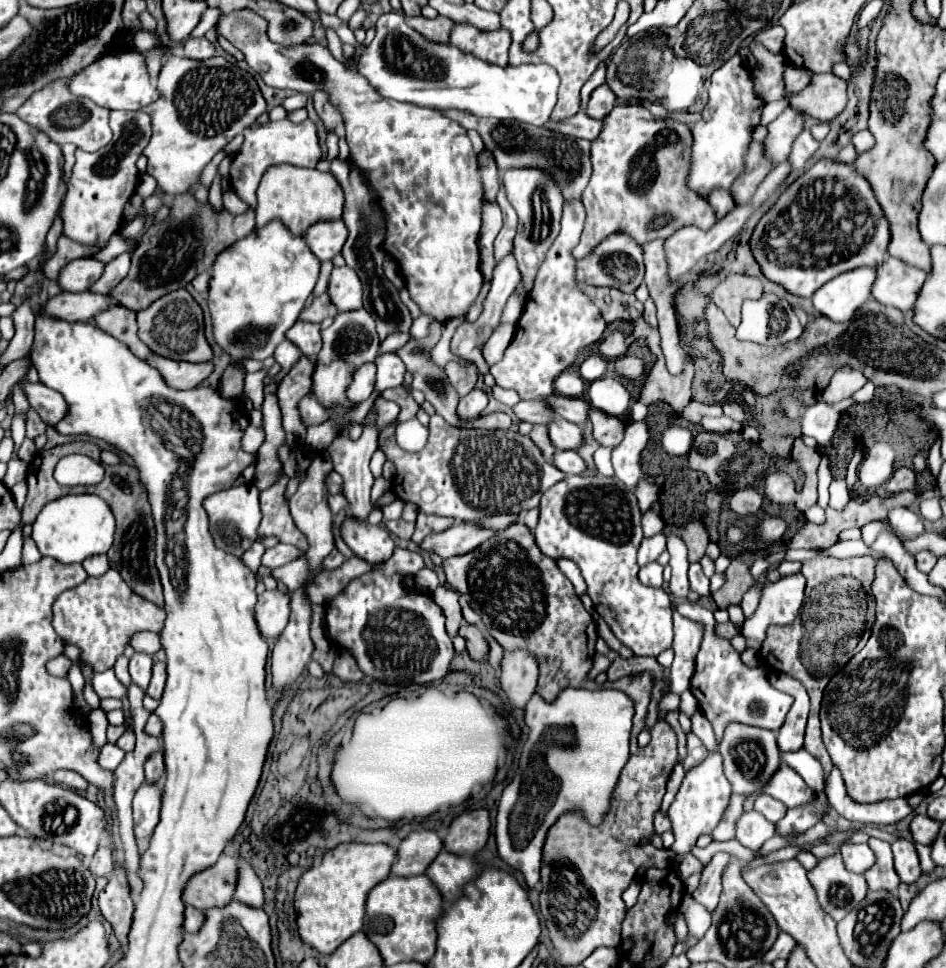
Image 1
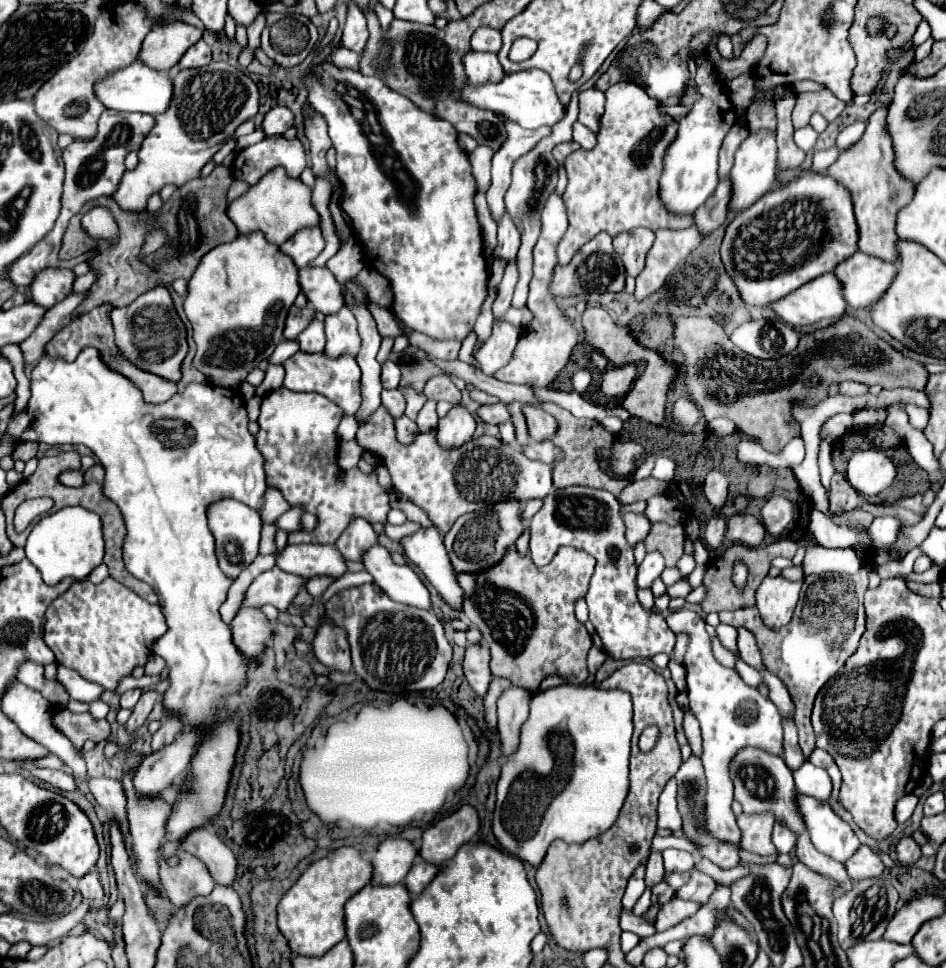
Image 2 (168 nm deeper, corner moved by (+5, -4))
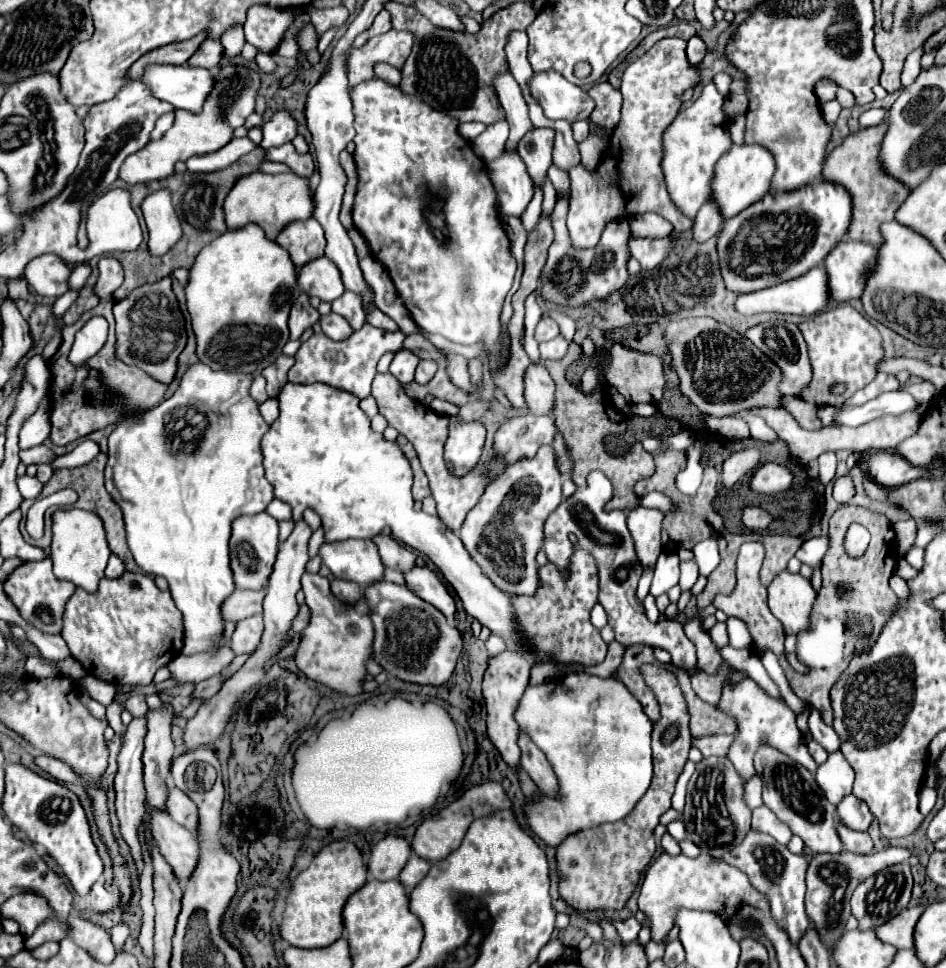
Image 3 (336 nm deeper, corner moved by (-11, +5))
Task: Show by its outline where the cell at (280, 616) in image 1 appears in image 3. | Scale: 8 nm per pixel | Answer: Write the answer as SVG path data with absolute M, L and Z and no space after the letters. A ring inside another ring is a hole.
M252 615L248 619L242 619L236 625L236 631L232 635L230 647L234 649L236 655L240 655L240 653L248 653L250 655L256 649L256 645L260 643L262 631L264 631L262 615Z

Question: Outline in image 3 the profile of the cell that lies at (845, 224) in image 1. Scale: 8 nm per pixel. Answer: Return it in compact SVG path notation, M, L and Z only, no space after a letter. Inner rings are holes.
M816 179L794 191L772 191L742 213L724 221L724 229L718 235L718 255L720 255L720 271L724 283L730 291L752 293L760 291L790 279L796 279L808 273L812 267L818 267L828 257L830 249L834 249L848 233L852 223L852 195L846 187L834 181Z

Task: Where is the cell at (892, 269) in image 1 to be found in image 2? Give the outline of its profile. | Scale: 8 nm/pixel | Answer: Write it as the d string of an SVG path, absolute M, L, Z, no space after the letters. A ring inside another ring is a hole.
M856 252L852 258L840 262L832 274L842 282L844 300L850 308L868 308L892 284L896 264Z

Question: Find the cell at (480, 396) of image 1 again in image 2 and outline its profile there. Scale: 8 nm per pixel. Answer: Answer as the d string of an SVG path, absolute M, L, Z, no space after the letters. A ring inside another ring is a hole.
M456 406L452 412L440 418L436 426L436 440L442 448L458 448L468 440L472 440L474 430L476 418L462 406Z

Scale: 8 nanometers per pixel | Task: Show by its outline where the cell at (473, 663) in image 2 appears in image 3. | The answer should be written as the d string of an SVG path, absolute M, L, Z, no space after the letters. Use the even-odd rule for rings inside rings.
M502 651L496 657L488 659L488 669L484 673L484 683L482 683L482 691L484 691L484 701L486 701L486 723L488 723L488 737L490 741L496 745L496 749L500 751L502 759L514 769L520 763L520 747L518 747L518 733L520 727L514 719L514 713L518 709L520 697L528 685L528 677L530 677L530 669L532 669L532 661L528 661L524 655L516 653L516 651Z

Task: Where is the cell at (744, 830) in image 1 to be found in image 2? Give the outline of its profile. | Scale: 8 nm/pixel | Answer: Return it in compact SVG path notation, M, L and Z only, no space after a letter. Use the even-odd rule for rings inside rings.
M682 608L682 610L670 612L666 622L674 634L688 636L688 650L684 654L682 664L688 674L688 700L690 700L688 710L700 722L702 740L704 740L702 762L704 762L706 780L708 780L704 826L708 834L712 834L714 838L738 844L740 830L736 824L736 816L730 808L734 800L734 786L728 774L728 766L732 758L736 756L736 752L740 752L744 746L762 748L762 750L768 750L770 754L782 756L784 752L782 718L776 706L770 702L770 698L762 696L756 688L744 684L744 680L738 676L734 668L724 668L716 662L710 648L710 636L704 630L706 622L696 612Z

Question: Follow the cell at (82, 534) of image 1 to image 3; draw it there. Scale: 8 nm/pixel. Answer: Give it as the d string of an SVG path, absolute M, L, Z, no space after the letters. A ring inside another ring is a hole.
M58 509L52 515L52 545L50 557L54 561L54 575L58 579L72 581L76 587L82 587L90 593L98 589L100 579L104 577L104 569L108 565L112 551L106 541L106 529L94 511L84 509Z

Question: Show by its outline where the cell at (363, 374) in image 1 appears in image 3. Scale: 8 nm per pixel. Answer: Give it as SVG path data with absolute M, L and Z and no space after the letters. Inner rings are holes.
M364 325L360 331L352 333L352 337L344 341L332 341L320 335L312 335L296 353L296 363L288 373L288 381L292 383L328 383L340 389L346 389L348 393L354 393L358 399L364 399L372 391L372 381L377 374L376 366L378 359L386 351L398 351L404 343L406 335L402 331L388 333L372 325Z

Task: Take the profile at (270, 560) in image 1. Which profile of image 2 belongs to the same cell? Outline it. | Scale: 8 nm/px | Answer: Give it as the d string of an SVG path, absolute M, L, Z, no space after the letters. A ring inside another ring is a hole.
M292 544L278 556L278 568L302 578L328 576L336 580L346 572L346 560L334 544Z

